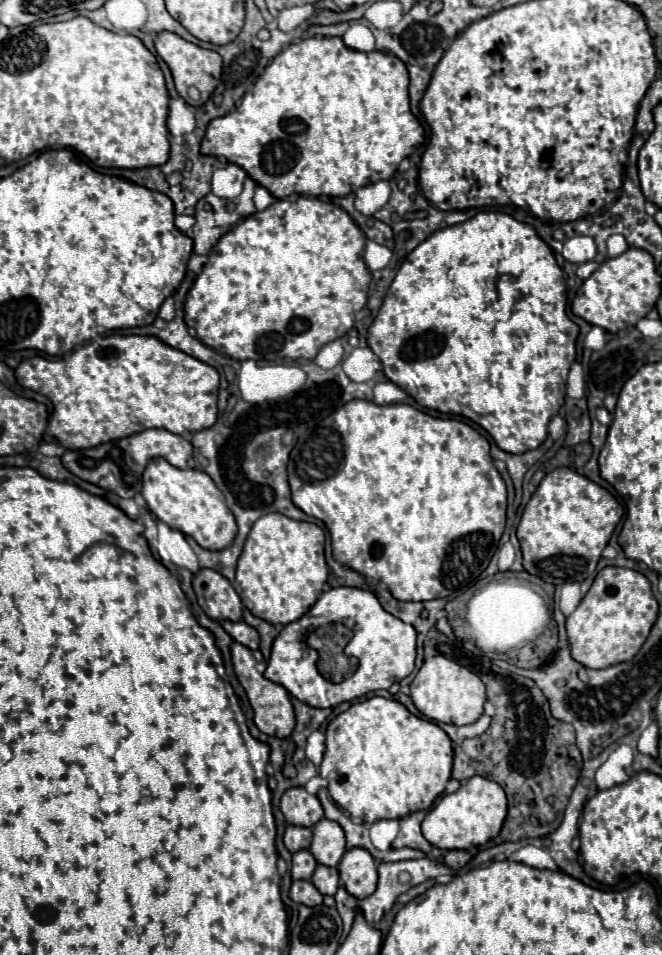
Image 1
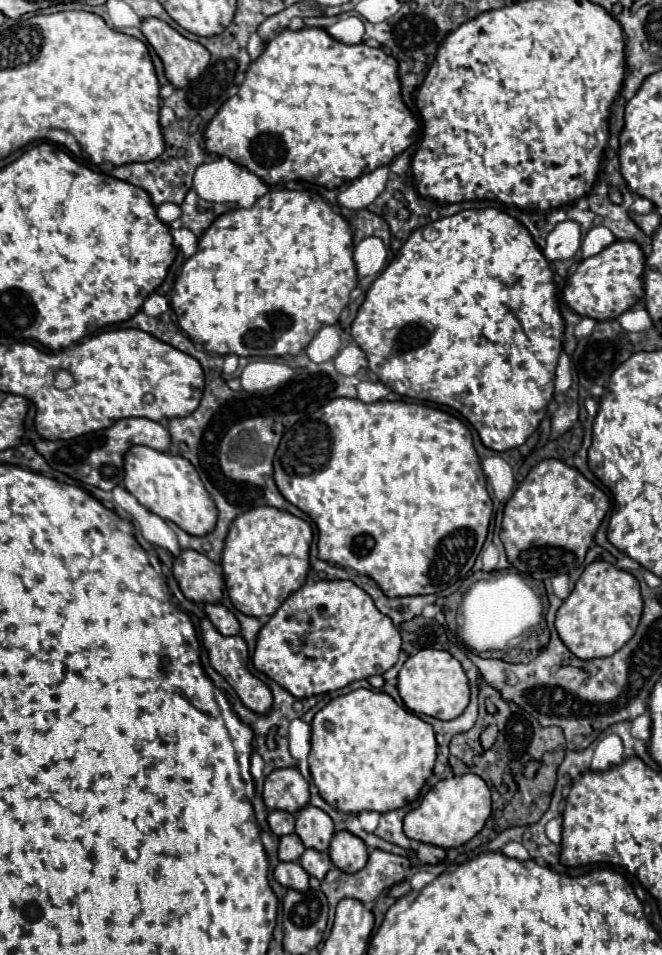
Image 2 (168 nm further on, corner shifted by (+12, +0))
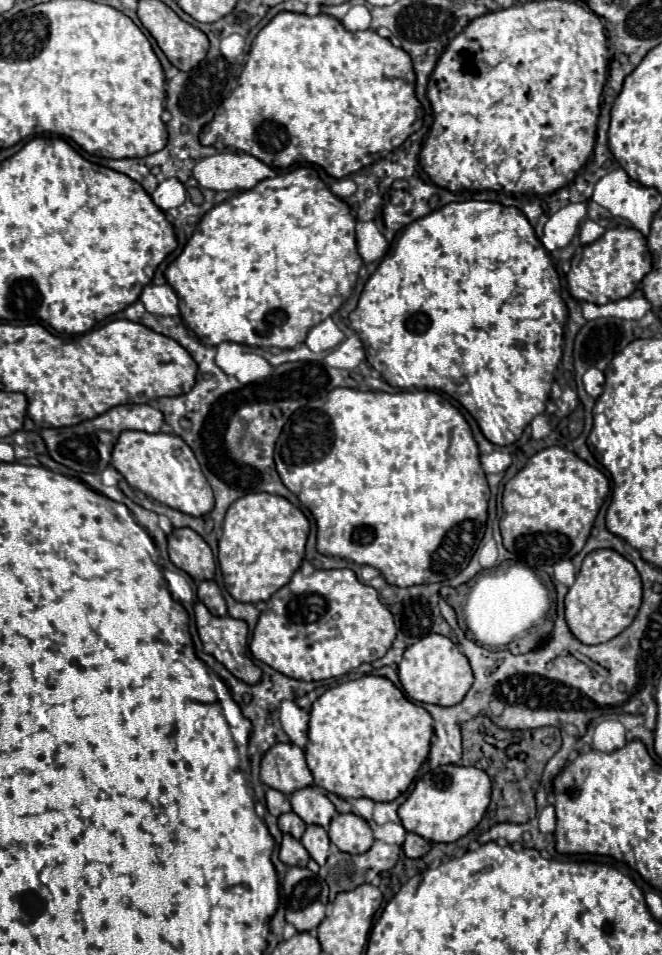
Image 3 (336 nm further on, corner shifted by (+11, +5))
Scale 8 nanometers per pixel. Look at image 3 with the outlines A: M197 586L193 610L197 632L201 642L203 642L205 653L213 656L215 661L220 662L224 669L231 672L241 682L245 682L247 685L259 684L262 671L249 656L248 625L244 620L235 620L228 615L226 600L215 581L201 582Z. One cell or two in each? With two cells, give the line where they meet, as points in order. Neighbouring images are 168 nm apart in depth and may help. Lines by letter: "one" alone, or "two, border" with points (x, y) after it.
A: two, border (195, 600), (199, 600), (213, 615), (221, 617), (228, 615)

